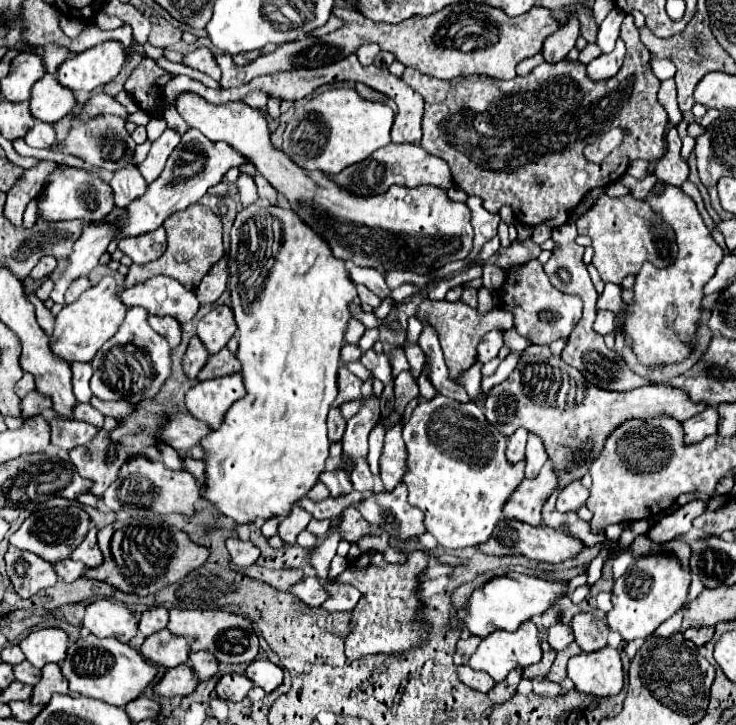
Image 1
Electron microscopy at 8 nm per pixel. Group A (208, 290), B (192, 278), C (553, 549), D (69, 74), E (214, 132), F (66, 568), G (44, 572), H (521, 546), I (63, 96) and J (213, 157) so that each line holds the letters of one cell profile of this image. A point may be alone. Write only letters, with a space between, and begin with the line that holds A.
A
B
C H
D
E
F
G
I
J

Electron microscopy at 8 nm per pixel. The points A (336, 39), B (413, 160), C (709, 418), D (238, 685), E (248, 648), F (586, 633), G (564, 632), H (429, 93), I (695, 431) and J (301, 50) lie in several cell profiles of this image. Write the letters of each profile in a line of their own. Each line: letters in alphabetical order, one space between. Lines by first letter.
A J
B
C I
D
E
F
G
H

